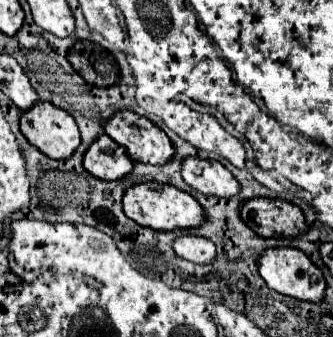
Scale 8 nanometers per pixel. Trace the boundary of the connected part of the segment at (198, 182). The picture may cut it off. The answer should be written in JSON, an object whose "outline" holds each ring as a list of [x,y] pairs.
{"outline":[[[186,156],[180,174],[186,184],[206,196],[234,196],[240,190],[234,176],[218,160]]]}

